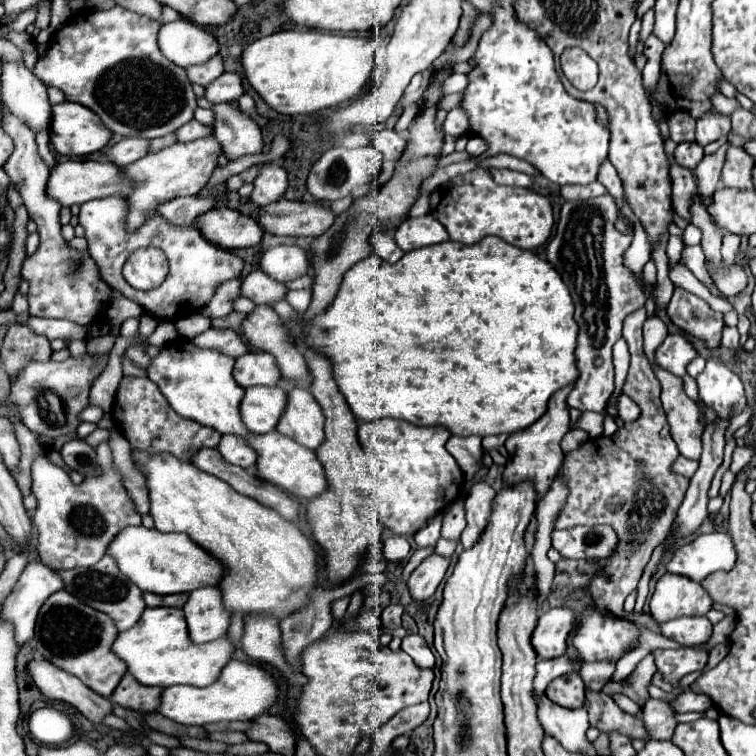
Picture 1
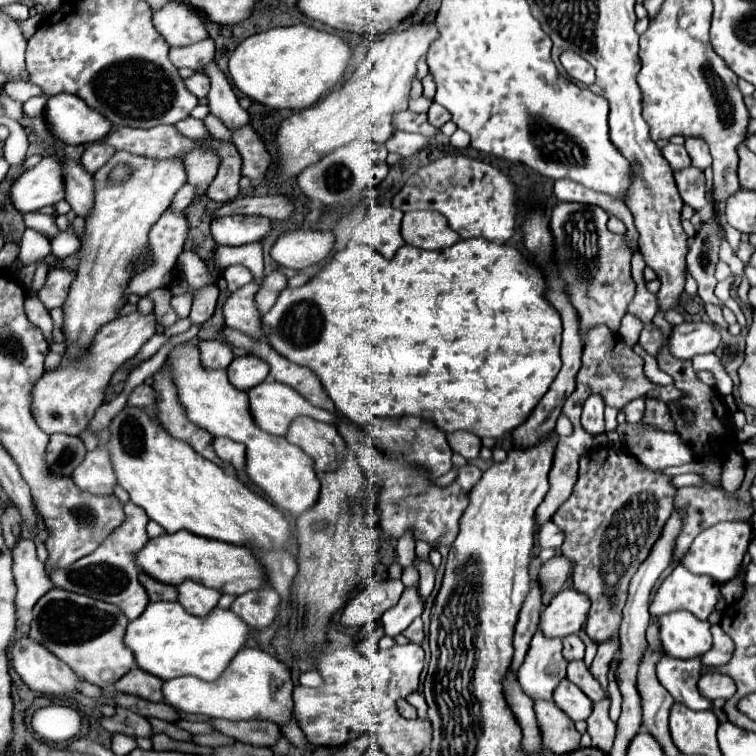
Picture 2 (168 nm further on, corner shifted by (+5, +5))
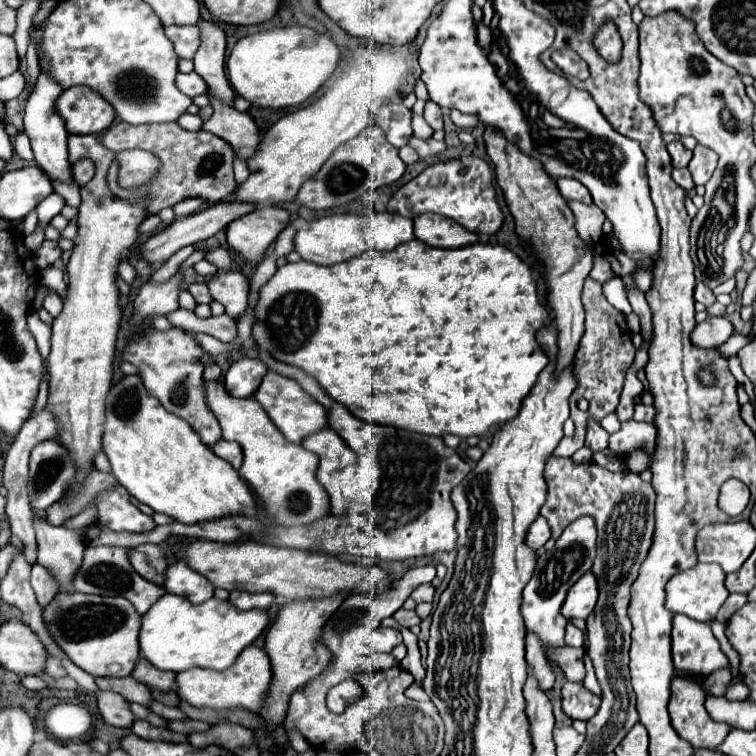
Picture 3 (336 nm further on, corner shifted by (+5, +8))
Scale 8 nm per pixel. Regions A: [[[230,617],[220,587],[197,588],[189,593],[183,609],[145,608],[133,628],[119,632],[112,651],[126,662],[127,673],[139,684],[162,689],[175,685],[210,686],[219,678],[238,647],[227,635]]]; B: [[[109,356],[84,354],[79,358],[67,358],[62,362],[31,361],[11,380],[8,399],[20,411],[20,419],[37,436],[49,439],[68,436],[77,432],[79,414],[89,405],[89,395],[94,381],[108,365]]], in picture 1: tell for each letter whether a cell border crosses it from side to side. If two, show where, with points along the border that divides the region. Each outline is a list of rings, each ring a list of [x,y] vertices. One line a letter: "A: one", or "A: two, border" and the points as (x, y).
A: two, border (183, 609), (189, 637), (195, 643), (210, 641), (226, 635)
B: one

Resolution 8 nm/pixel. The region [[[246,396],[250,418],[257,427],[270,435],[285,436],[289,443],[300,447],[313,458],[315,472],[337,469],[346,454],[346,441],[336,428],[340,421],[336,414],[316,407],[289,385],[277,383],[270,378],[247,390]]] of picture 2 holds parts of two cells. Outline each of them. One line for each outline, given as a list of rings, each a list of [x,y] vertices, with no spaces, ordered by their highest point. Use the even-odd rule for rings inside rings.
[[[270,378],[247,390],[246,396],[247,409],[250,410],[250,418],[253,419],[257,427],[270,435],[284,436],[289,424],[297,417],[312,417],[316,419],[316,421],[321,421],[333,426],[336,426],[340,421],[336,414],[309,403],[309,400],[305,400],[302,395],[299,395],[299,393],[292,389],[292,387],[289,387],[289,385],[277,383],[277,381],[273,381]]]
[[[302,416],[293,419],[284,436],[289,443],[300,447],[305,454],[313,458],[315,472],[334,471],[346,454],[346,441],[336,426],[316,421],[312,417]]]

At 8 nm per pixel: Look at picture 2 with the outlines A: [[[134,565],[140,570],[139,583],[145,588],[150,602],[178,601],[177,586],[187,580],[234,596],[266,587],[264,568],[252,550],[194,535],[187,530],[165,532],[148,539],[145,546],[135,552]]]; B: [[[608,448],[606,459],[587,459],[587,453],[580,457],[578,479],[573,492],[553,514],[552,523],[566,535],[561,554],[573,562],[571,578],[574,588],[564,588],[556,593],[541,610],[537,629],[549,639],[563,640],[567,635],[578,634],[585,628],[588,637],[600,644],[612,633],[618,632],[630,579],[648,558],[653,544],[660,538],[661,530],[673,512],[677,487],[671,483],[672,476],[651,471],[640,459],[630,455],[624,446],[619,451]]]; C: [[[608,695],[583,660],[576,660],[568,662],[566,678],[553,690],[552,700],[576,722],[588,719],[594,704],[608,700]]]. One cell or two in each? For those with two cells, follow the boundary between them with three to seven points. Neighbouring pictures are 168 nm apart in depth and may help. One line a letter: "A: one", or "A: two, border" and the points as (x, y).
A: two, border (140, 572), (144, 572), (159, 582), (176, 586)
B: two, border (573, 588), (583, 593), (589, 599), (585, 627)
C: two, border (566, 678), (580, 690), (593, 704)

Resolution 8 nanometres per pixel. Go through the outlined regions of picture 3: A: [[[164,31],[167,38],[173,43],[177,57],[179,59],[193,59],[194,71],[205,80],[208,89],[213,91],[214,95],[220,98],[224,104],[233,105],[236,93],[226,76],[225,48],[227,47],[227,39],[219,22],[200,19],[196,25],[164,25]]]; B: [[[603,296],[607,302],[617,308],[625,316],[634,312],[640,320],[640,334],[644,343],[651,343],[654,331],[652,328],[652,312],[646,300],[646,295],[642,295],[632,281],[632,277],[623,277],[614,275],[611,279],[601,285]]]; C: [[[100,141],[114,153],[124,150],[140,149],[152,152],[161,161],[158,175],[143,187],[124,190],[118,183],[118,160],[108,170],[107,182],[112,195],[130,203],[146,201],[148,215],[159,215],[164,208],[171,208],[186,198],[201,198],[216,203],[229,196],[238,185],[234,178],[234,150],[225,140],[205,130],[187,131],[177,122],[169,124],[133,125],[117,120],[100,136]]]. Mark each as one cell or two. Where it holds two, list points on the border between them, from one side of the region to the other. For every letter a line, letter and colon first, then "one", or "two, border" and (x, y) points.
A: two, border (196, 25), (199, 30), (200, 39), (193, 58)
B: two, border (622, 278), (626, 286), (626, 297), (632, 311)
C: one

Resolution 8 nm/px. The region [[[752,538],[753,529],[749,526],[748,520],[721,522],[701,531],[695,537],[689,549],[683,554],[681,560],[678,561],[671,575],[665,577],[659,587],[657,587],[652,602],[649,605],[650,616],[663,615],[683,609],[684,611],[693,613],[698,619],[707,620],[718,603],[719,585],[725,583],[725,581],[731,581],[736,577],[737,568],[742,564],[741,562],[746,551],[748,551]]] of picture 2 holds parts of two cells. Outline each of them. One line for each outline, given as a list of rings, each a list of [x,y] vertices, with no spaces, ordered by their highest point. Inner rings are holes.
[[[746,521],[721,522],[701,531],[683,554],[678,563],[695,575],[708,575],[719,584],[731,581],[736,577],[737,568],[742,564],[743,557],[748,551],[750,540],[753,538],[753,529]]]
[[[677,563],[671,575],[657,587],[649,614],[657,616],[683,609],[698,619],[707,620],[718,603],[719,585],[708,575],[695,575]]]

